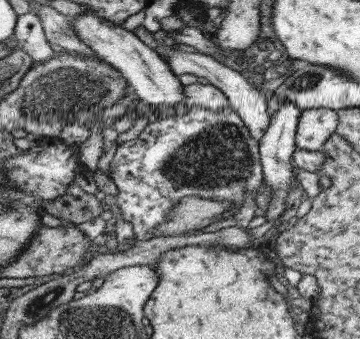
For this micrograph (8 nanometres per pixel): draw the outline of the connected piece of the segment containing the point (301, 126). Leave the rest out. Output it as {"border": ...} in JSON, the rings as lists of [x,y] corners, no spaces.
{"border":[[[321,107],[300,111],[296,125],[294,145],[305,151],[320,151],[337,125],[336,110]]]}

